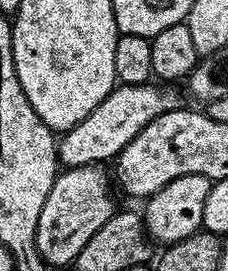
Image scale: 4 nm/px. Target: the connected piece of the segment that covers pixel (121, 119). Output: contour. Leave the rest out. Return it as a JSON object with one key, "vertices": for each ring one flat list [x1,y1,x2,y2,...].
{"vertices":[[149,82,134,86,114,85,113,91,103,100,99,100,99,104,95,104,95,108,91,108,91,112,87,112,87,116,79,120,79,124,75,124,60,135,57,144,58,163,68,168,96,166,105,164,108,158,109,161,116,159,121,149,135,136,139,136,139,132,143,132,143,128,147,128,151,120,172,110,180,110,186,105,186,95,184,93,181,95,177,88,173,84,150,84]]}

